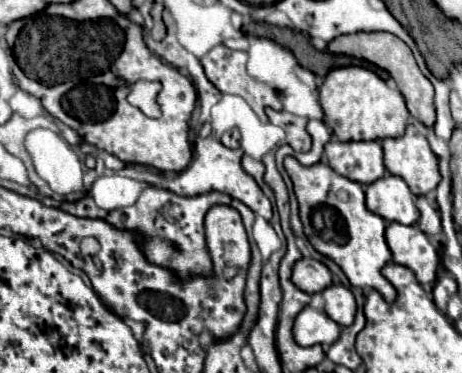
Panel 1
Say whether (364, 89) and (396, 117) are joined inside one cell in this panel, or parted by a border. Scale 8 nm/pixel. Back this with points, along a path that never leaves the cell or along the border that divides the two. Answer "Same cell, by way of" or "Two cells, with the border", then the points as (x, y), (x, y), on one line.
Same cell, by way of (371, 108), (396, 115)

